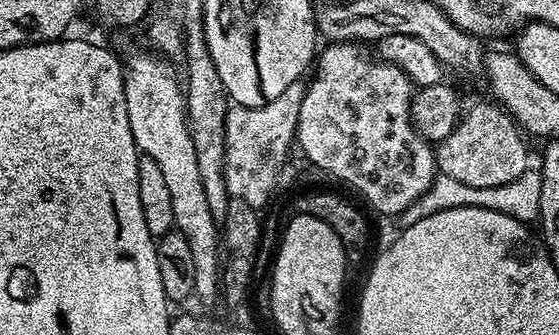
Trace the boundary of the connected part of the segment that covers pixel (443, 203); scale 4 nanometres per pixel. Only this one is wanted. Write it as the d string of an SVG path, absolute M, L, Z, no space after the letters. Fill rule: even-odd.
M528 168L517 180L513 180L509 184L497 184L497 188L473 188L473 184L461 184L461 180L453 180L453 176L439 174L431 181L431 187L410 208L403 211L401 218L404 223L410 224L430 214L436 214L449 208L461 208L462 206L489 208L493 212L505 212L505 216L513 216L513 220L518 222L538 223L539 213L541 212L541 173L538 169Z

